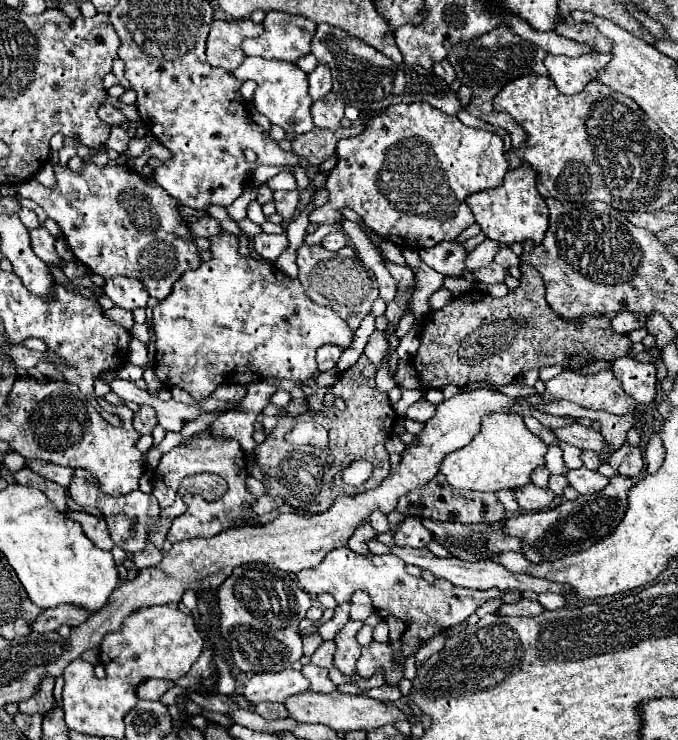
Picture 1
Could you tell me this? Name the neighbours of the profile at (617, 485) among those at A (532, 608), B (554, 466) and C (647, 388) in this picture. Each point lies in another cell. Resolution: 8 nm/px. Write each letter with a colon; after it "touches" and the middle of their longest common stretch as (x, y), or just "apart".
A: apart
B: apart
C: apart

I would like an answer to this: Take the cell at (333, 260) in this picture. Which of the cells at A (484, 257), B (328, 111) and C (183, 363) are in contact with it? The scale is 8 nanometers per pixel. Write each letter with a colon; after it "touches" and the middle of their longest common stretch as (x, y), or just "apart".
A: apart
B: apart
C: touches (325, 305)

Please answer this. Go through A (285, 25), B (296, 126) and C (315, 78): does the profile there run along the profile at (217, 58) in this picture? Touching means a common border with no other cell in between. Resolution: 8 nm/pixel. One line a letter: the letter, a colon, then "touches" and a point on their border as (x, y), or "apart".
A: touches (251, 36)
B: touches (239, 64)
C: apart

